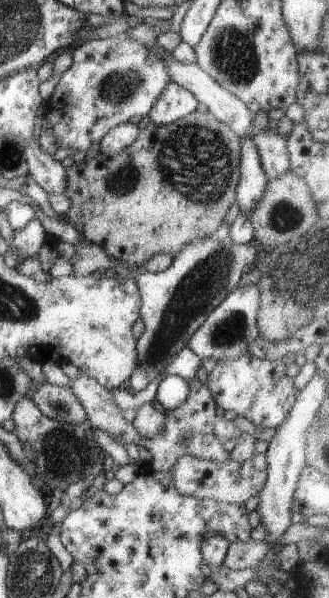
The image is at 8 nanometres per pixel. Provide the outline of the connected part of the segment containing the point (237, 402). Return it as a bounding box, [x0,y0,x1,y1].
[207,352,299,429]

